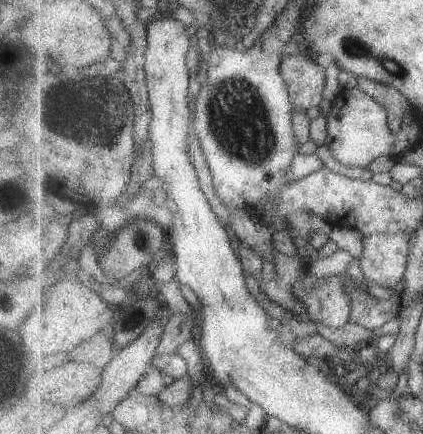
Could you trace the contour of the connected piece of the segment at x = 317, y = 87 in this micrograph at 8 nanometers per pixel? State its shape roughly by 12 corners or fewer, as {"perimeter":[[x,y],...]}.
{"perimeter":[[289,55],[282,71],[297,109],[323,102],[327,70]]}

